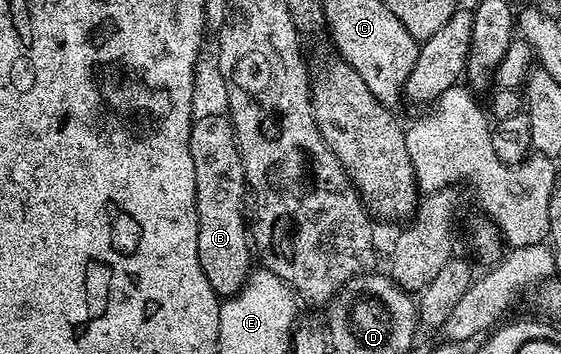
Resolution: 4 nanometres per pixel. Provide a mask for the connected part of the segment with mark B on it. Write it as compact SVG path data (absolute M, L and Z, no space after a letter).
M204 112L193 121L190 156L194 156L194 184L198 212L198 260L210 288L217 296L239 292L254 270L249 225L246 223L246 185L242 157L231 118L220 112Z

